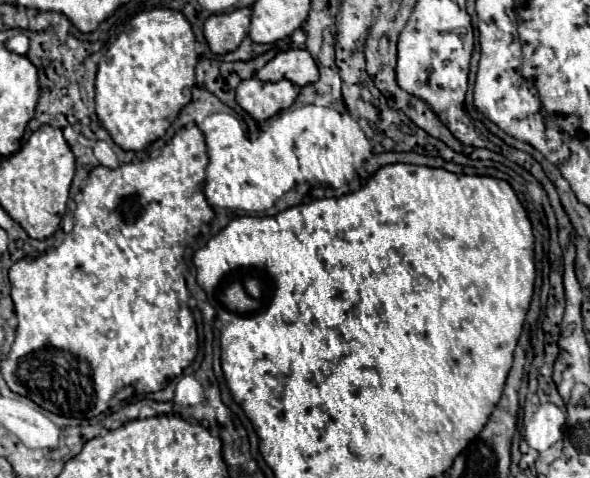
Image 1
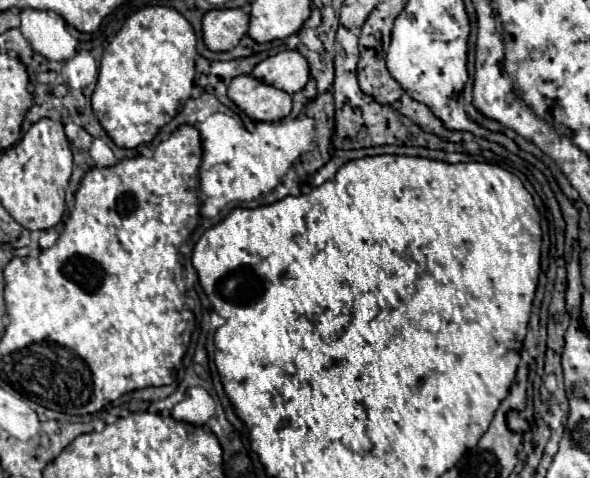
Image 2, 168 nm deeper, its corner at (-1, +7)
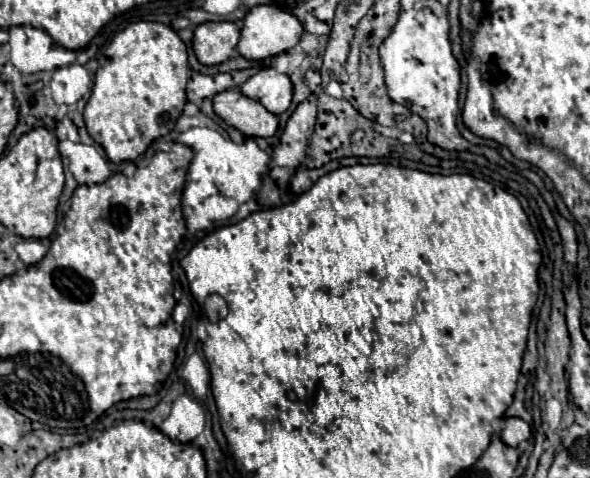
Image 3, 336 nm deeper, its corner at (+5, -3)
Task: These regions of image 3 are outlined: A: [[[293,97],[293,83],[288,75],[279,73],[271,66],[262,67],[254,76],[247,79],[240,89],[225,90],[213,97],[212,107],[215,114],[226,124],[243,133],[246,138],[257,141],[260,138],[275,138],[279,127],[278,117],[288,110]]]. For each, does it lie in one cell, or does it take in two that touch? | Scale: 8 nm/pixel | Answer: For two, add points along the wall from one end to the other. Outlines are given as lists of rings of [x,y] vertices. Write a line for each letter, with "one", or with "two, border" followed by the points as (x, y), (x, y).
A: two, border (239, 90), (248, 97), (259, 101), (269, 111), (278, 116)

